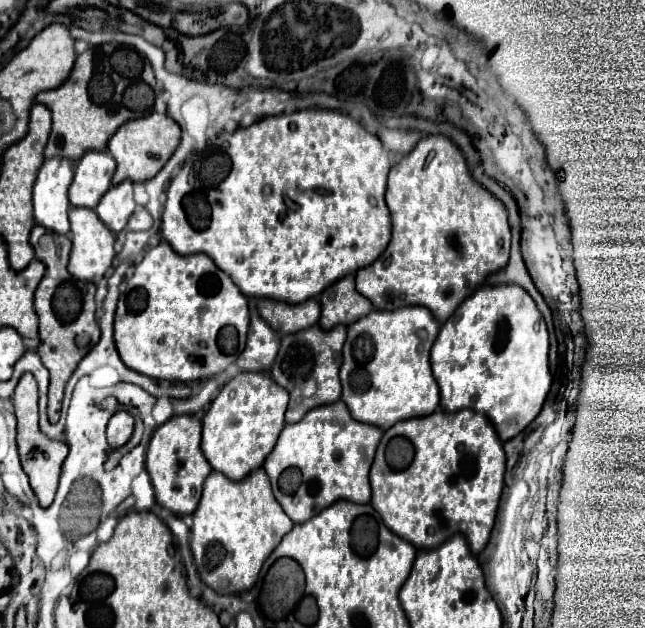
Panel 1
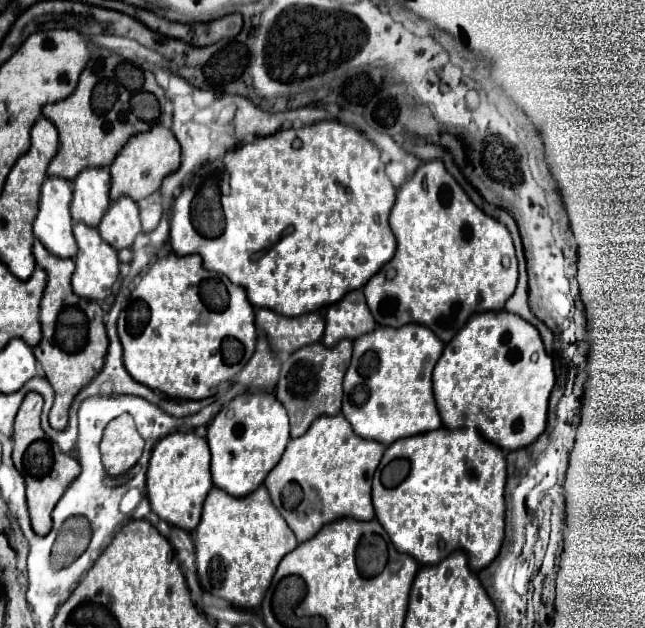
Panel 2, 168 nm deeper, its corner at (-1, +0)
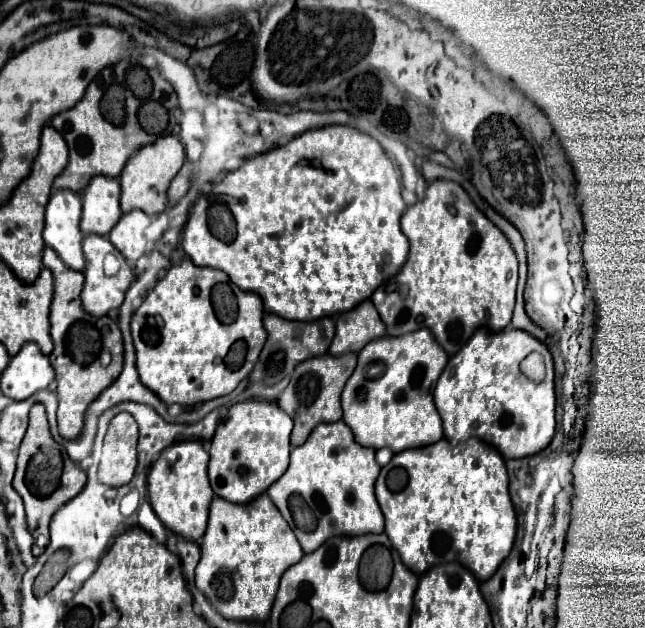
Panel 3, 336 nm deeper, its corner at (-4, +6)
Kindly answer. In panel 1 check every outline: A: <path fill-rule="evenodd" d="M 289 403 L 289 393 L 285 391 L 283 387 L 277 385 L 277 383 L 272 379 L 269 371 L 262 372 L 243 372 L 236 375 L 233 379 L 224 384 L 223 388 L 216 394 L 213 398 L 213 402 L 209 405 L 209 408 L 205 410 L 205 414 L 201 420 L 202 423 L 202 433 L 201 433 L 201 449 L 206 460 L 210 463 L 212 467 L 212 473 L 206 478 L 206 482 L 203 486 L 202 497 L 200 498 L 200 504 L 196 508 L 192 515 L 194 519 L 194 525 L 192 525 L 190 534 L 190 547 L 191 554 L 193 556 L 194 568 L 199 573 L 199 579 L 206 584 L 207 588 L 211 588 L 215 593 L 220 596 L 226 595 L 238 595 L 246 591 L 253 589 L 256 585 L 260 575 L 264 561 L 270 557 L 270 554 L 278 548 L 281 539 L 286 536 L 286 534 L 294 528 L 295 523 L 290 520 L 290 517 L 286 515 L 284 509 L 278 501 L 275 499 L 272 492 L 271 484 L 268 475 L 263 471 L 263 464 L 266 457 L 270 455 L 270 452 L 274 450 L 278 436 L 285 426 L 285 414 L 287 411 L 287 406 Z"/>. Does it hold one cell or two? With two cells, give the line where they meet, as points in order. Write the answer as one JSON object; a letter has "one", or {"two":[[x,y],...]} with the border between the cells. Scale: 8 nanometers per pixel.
{"A":{"two":[[262,468],[253,470],[241,480],[232,480],[224,474],[212,470]]}}

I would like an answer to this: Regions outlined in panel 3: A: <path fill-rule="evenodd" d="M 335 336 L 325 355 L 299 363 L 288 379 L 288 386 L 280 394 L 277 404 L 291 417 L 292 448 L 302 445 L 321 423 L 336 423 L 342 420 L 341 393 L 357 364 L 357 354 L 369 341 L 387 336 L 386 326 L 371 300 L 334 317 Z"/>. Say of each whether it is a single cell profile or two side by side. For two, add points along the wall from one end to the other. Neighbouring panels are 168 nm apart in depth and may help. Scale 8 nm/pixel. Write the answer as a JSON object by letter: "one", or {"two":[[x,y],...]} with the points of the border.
{"A":{"two":[[327,353],[334,356],[348,352],[356,354]]}}

